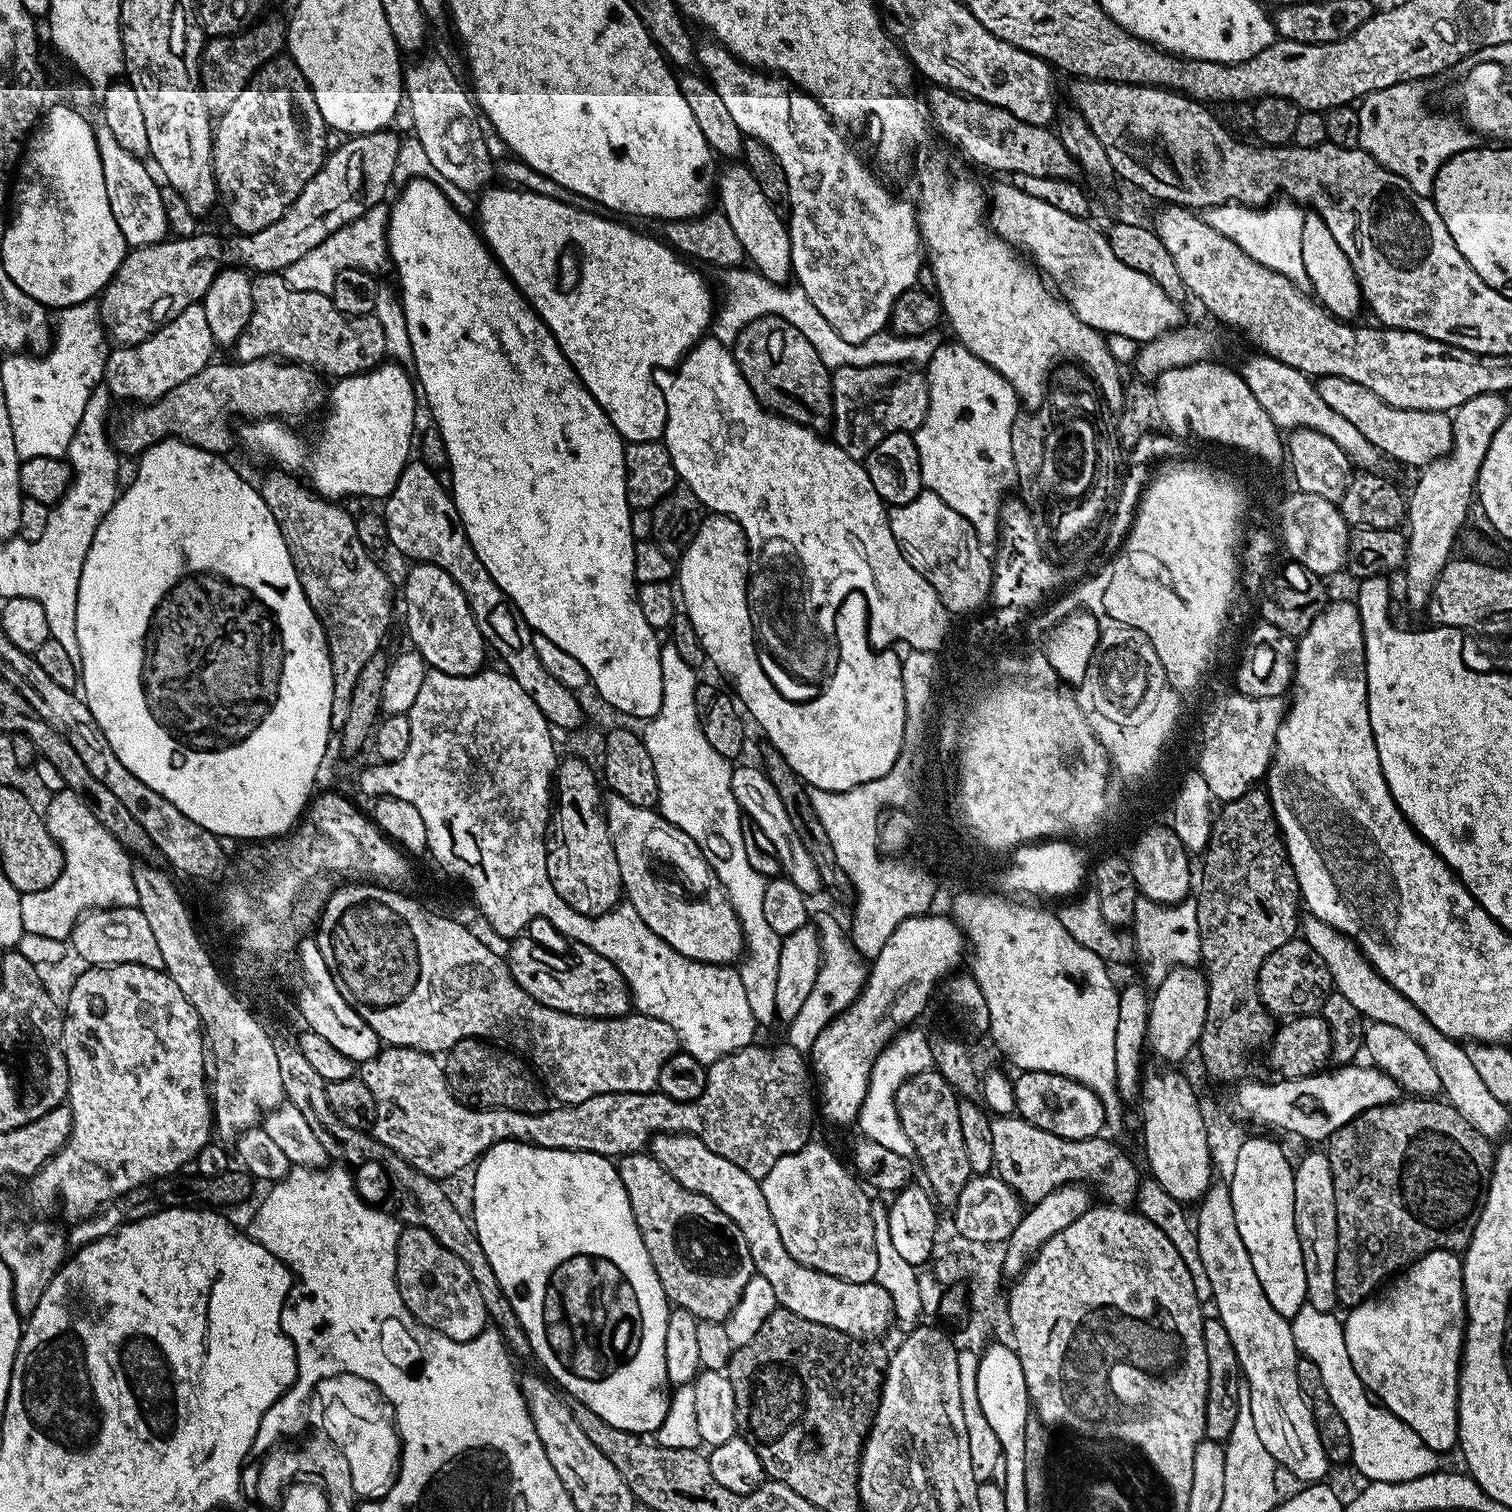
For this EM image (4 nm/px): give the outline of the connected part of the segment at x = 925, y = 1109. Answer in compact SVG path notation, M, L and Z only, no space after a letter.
M935 1070L914 1074L906 1082L902 1082L902 1086L896 1091L896 1109L898 1118L902 1122L902 1130L906 1134L906 1138L910 1138L915 1159L917 1161L920 1159L924 1163L924 1172L928 1175L927 1187L934 1197L935 1203L940 1206L943 1204L955 1205L962 1186L966 1186L966 1182L973 1176L970 1164L967 1162L966 1147L962 1138L959 1104L960 1100L956 1089L946 1082L946 1078L941 1072Z

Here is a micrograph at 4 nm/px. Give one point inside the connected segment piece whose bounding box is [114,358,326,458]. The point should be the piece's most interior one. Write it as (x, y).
(199, 411)

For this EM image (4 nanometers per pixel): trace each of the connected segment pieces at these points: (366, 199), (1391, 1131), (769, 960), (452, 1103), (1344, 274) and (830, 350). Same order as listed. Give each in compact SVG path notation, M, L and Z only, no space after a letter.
M381 130L345 141L325 155L318 174L310 178L286 214L266 226L266 230L237 235L237 240L228 240L224 245L212 236L195 234L131 249L102 293L104 312L116 320L117 330L144 334L149 331L148 324L159 326L182 314L190 305L201 303L206 290L210 290L210 282L225 266L240 265L256 274L283 273L330 233L377 207L388 192L388 184L393 183L401 137L392 130Z
M1424 1100L1416 1102L1420 1104L1410 1106L1404 1103L1397 1102L1385 1108L1371 1108L1358 1114L1358 1118L1354 1118L1338 1129L1326 1144L1326 1155L1330 1162L1334 1182L1334 1202L1338 1218L1338 1258L1334 1270L1334 1282L1338 1290L1338 1301L1343 1307L1345 1304L1345 1309L1348 1310L1358 1307L1365 1298L1371 1297L1385 1281L1403 1272L1409 1264L1419 1260L1428 1252L1446 1250L1457 1254L1463 1253L1478 1226L1478 1218L1486 1206L1488 1187L1492 1181L1493 1141L1483 1136L1478 1130L1474 1130L1474 1126L1470 1126L1470 1122L1466 1122L1466 1118L1462 1118L1462 1114L1458 1114L1458 1110L1454 1110L1447 1102L1432 1104L1436 1102Z
M671 642L661 643L660 646L660 661L662 662L662 678L664 679L664 685L662 686L662 706L660 707L660 713L657 716L653 716L651 720L647 721L646 727L648 728L645 732L642 732L642 739L646 750L650 750L650 758L654 762L654 774L658 778L658 794L660 795L660 802L658 805L658 811L665 820L670 821L674 827L678 830L685 832L691 840L698 845L700 853L706 858L706 862L712 867L713 872L716 873L718 882L723 886L725 895L728 896L730 906L734 910L734 914L738 918L740 923L740 929L744 935L744 953L742 959L738 964L738 971L742 978L742 987L746 990L746 999L750 1002L750 1010L754 1014L757 1025L764 1026L771 1020L777 1019L776 1015L776 983L778 982L778 958L780 957L780 941L782 937L774 931L773 927L770 926L770 922L766 922L766 913L762 910L762 894L766 894L766 878L754 870L754 866L750 866L750 858L746 858L746 842L742 838L742 830L740 829L742 823L742 813L738 802L734 798L732 793L732 768L730 767L729 761L724 760L718 754L718 750L714 750L714 746L710 746L710 742L706 742L706 738L702 734L702 730L698 726L698 714L694 710L694 694L696 693L696 686L698 683L698 672L697 669L686 666L686 661L678 655L678 650L674 650L674 646Z
M781 1042L777 1048L772 1049L756 1047L757 1046L749 1046L747 1048L740 1048L737 1052L726 1054L722 1058L715 1060L714 1063L707 1065L708 1077L706 1078L706 1090L702 1090L700 1097L698 1097L697 1100L691 1100L691 1102L678 1102L677 1100L672 1100L659 1090L650 1092L611 1092L610 1094L598 1094L594 1098L586 1098L586 1102L552 1106L556 1108L549 1107L547 1110L539 1112L538 1114L522 1114L521 1112L515 1112L509 1108L478 1109L467 1104L461 1104L454 1093L448 1089L448 1079L444 1077L444 1069L441 1061L437 1059L433 1053L423 1052L421 1048L401 1048L399 1046L381 1047L374 1058L365 1060L359 1065L358 1075L360 1079L366 1082L366 1086L370 1086L370 1094L376 1103L374 1119L370 1124L371 1135L375 1136L378 1142L382 1142L390 1150L397 1152L406 1163L413 1164L415 1168L422 1170L422 1174L426 1174L427 1176L435 1176L437 1178L452 1176L455 1172L462 1171L467 1164L468 1167L475 1165L476 1161L479 1160L485 1152L489 1152L498 1142L506 1142L507 1140L517 1140L520 1144L533 1144L539 1148L557 1148L558 1150L570 1150L571 1152L593 1152L599 1156L619 1158L629 1152L641 1151L641 1149L651 1141L652 1137L659 1133L689 1132L691 1136L697 1136L706 1146L710 1146L710 1150L714 1150L714 1154L722 1154L722 1158L734 1162L734 1166L746 1170L746 1174L750 1174L756 1180L761 1181L766 1174L770 1174L770 1170L774 1167L774 1162L778 1162L778 1158L782 1158L788 1154L794 1154L810 1143L811 1136L808 1135L812 1132L814 1080L810 1075L810 1064L806 1059L805 1053L799 1052L799 1050L792 1047L791 1044Z
M1308 214L1303 217L1304 225L1300 241L1302 242L1302 266L1306 266L1308 284L1314 293L1315 299L1323 304L1333 316L1348 322L1360 312L1362 308L1362 293L1360 280L1356 277L1356 271L1352 269L1350 258L1342 254L1342 246L1334 242L1334 234L1326 230L1326 222L1322 222L1320 216Z
M736 270L729 275L732 277L728 280L724 301L721 304L719 301L718 311L715 313L714 323L710 328L711 335L715 336L718 342L731 346L736 343L738 333L751 320L757 320L760 316L780 316L795 326L804 335L806 342L810 342L810 346L814 346L814 350L823 364L836 366L841 363L840 348L845 347L844 340L834 330L834 326L830 326L830 322L826 322L826 318L822 318L822 314L818 314L818 310L814 310L814 306L807 300L803 292L799 290L791 292L791 287L772 284L755 270L744 271Z

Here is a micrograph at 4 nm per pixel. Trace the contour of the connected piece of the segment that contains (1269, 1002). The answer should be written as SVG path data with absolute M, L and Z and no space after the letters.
M1302 938L1289 940L1268 958L1264 963L1262 976L1264 981L1260 1001L1276 1018L1315 1016L1334 991L1332 975L1326 962L1322 962L1322 954L1318 954L1318 950L1314 950Z

